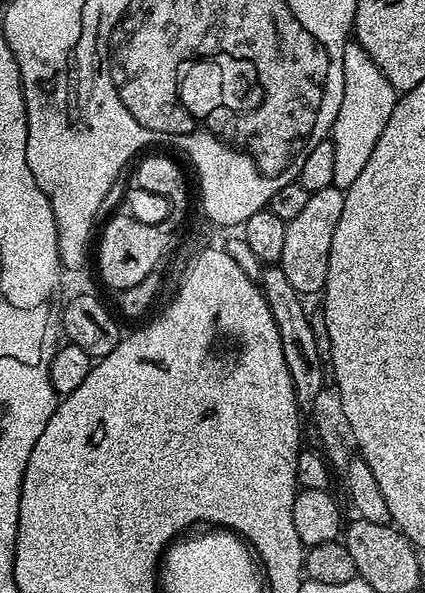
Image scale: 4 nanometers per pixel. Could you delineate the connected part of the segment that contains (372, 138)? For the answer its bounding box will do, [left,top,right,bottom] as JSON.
[330,43,398,190]

